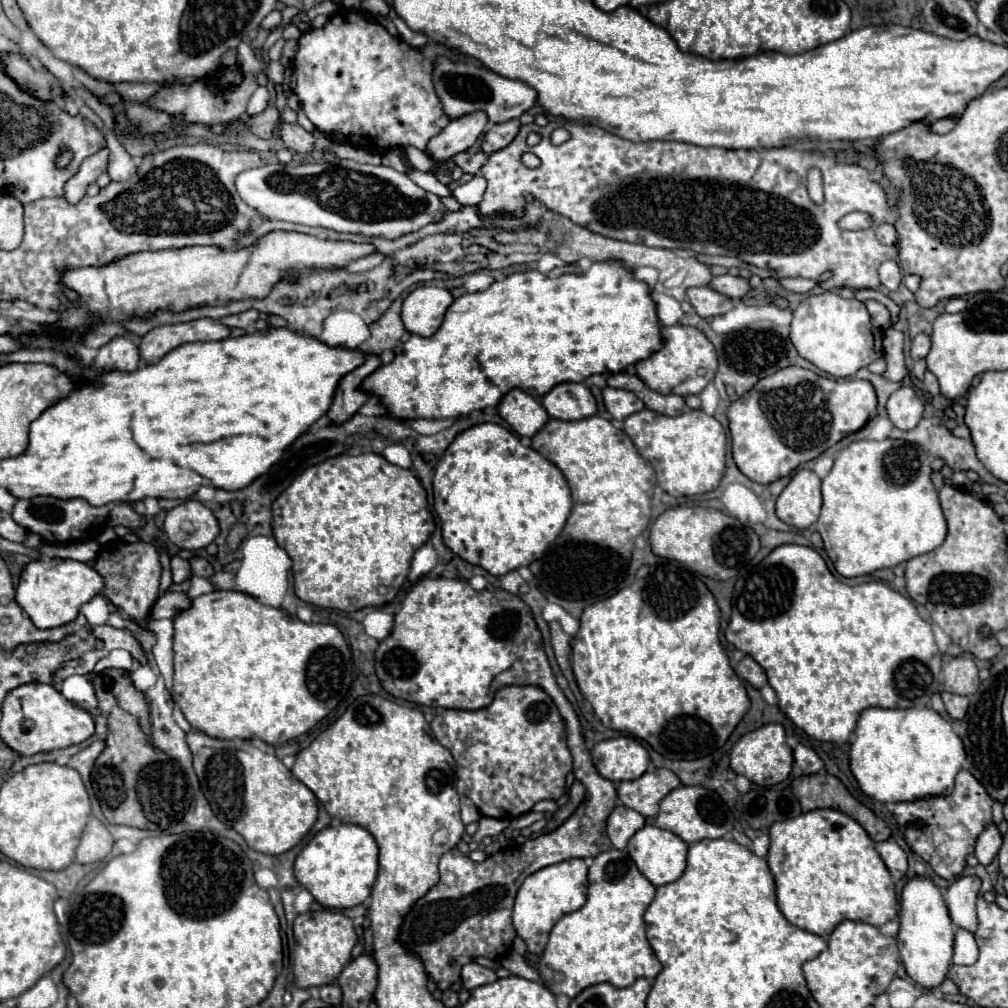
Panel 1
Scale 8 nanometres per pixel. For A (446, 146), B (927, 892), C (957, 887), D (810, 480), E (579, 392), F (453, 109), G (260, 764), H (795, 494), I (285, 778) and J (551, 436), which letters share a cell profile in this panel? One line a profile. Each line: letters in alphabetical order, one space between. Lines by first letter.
A
B
C
D H
E
F
G I
J

